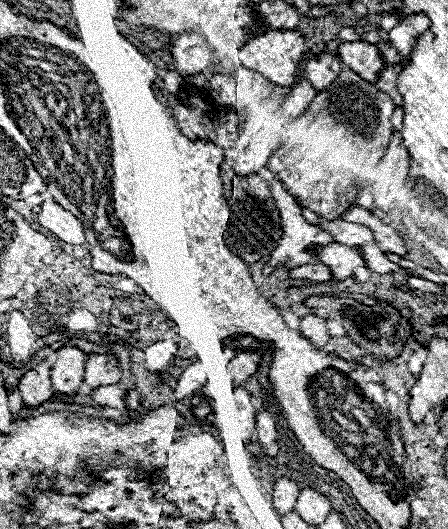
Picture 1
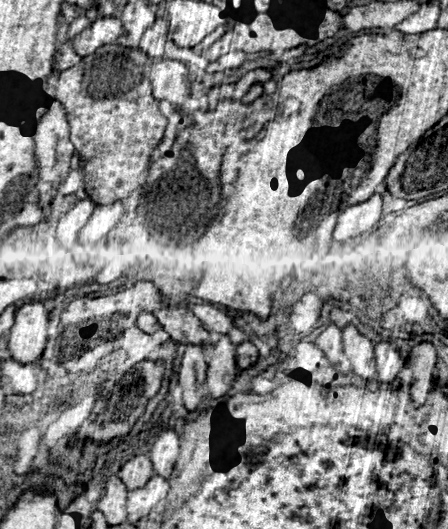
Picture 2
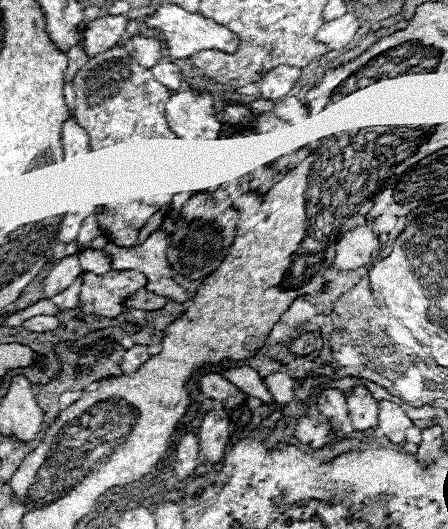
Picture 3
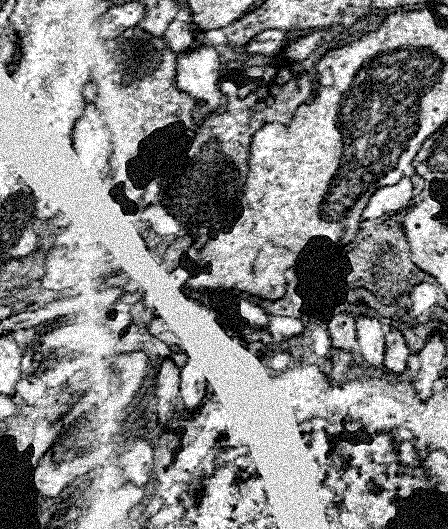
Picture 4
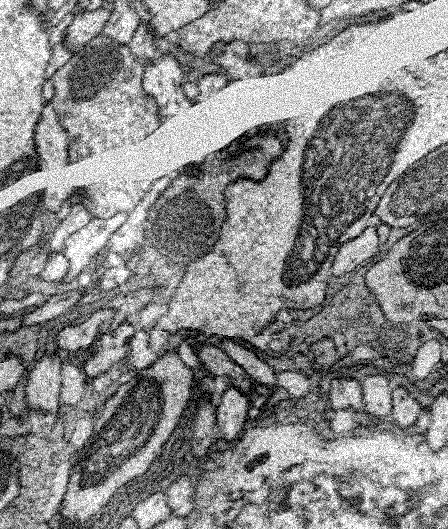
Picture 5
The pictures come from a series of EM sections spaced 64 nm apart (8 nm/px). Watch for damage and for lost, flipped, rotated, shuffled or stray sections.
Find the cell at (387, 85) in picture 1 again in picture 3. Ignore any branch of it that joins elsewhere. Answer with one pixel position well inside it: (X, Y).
(77, 57)

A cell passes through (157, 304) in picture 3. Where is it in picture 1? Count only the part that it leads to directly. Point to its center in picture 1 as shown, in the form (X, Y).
(317, 272)

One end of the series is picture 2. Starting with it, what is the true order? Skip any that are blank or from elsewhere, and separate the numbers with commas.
2, 4, 5, 1, 3

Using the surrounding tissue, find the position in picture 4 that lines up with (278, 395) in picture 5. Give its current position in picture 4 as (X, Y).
(278, 345)

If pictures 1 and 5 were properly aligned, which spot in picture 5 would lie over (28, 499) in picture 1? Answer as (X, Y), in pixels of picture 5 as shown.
(410, 526)

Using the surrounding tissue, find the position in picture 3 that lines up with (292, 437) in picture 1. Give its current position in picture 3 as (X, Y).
(158, 452)

